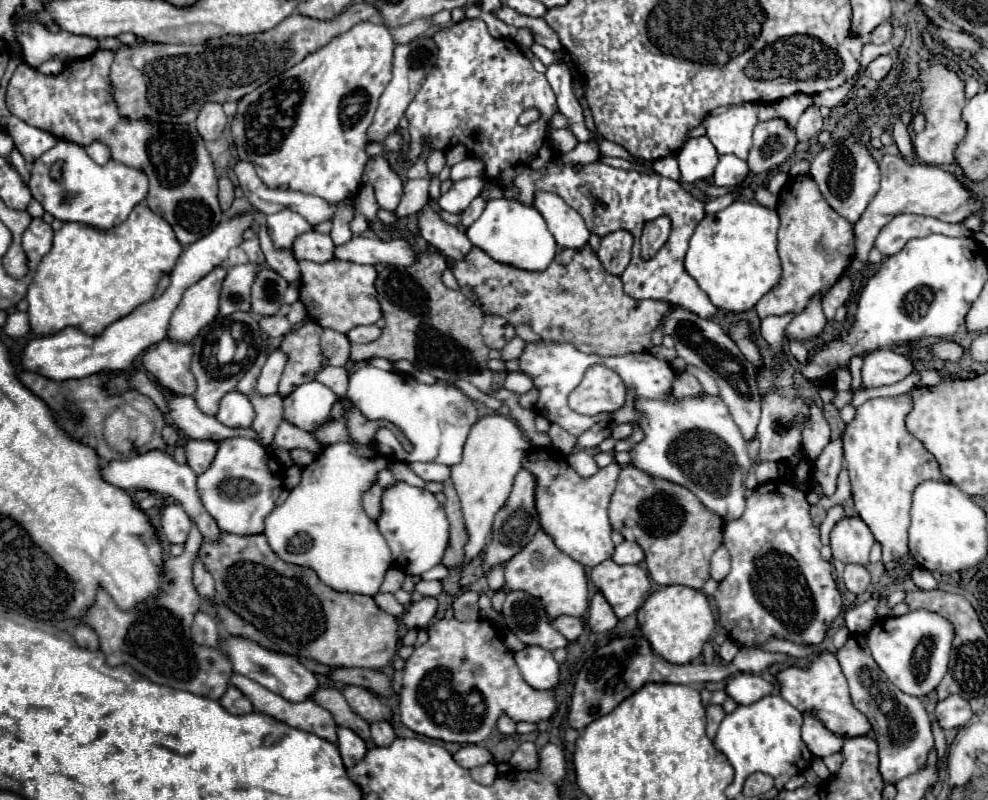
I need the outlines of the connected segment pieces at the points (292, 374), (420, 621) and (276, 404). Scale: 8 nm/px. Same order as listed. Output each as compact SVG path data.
M304 324L302 328L292 330L290 334L284 336L280 350L288 356L288 362L286 362L282 380L280 380L280 390L278 390L280 396L288 396L296 386L314 380L314 374L322 368L322 352L320 352L320 346L318 346L320 332L322 332L322 328L318 324Z
M424 598L420 602L414 602L406 608L404 616L400 618L400 622L408 628L408 630L420 630L420 628L426 628L434 614L436 614L436 608L438 608L438 602L436 598Z
M252 396L252 406L256 418L252 422L252 430L258 434L260 444L270 446L280 422L282 422L282 398L274 396Z

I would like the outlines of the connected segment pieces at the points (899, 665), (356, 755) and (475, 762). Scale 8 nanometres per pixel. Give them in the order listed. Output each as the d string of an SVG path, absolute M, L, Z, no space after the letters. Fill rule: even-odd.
M914 610L904 616L878 618L868 632L868 646L880 670L890 682L910 696L928 696L948 670L950 648L954 640L954 626L936 612Z
M340 726L338 728L338 750L344 760L344 766L354 766L356 762L362 760L364 752L366 752L366 744L356 732Z
M466 744L462 746L456 754L454 754L454 760L462 766L462 768L476 768L476 766L482 766L486 762L490 762L490 752L486 748L480 748L476 744Z

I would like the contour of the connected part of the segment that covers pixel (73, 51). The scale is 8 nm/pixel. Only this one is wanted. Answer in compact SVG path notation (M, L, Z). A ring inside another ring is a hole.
M20 20L18 24L14 24L14 30L18 42L22 44L26 64L32 68L38 68L38 64L50 58L86 58L98 48L94 38L74 36L70 32L52 34L48 28L32 24L28 20Z

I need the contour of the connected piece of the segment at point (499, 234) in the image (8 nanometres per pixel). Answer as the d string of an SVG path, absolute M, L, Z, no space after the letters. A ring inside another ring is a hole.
M488 200L482 216L466 230L466 234L474 246L482 248L494 260L524 270L544 270L556 254L556 240L546 228L542 214L534 206L520 204L518 200Z

